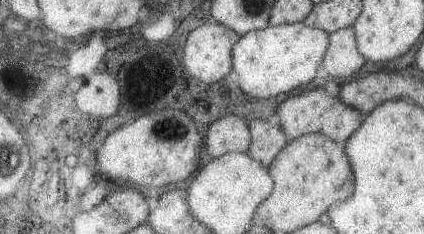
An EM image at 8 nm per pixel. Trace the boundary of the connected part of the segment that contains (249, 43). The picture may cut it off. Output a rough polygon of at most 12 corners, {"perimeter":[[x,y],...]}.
{"perimeter":[[252,30],[233,48],[239,87],[275,98],[311,84],[329,32]]}

